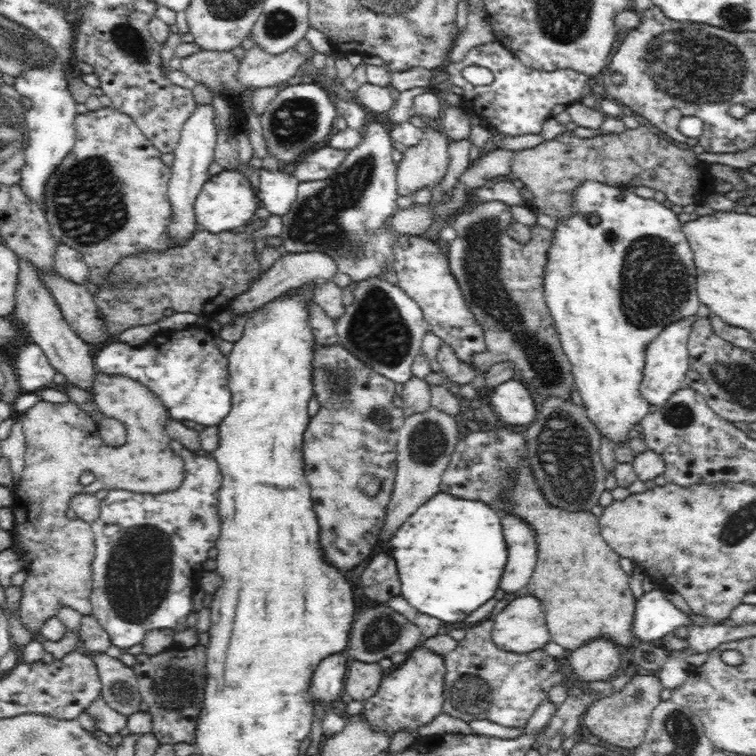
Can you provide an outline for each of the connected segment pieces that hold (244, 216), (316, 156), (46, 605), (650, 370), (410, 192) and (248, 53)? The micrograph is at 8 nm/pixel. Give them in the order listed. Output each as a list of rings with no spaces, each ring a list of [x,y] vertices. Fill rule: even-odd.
[[[224,169],[205,182],[200,194],[195,198],[193,209],[195,220],[201,230],[220,234],[222,231],[234,231],[243,227],[254,218],[256,210],[260,207],[261,199],[243,172],[238,169]]]
[[[324,146],[313,151],[304,162],[296,166],[295,178],[300,182],[310,180],[322,180],[331,176],[343,164],[343,161],[350,155],[352,149],[335,148],[334,146]]]
[[[76,400],[52,403],[40,401],[20,414],[18,420],[23,428],[26,439],[26,454],[24,454],[24,470],[21,479],[13,485],[13,502],[10,509],[14,524],[11,526],[13,539],[10,550],[17,554],[21,568],[28,576],[19,586],[22,593],[19,610],[16,613],[20,624],[32,635],[41,633],[42,626],[48,620],[57,618],[63,608],[71,608],[82,615],[91,614],[90,596],[93,587],[92,562],[95,555],[95,536],[91,523],[76,518],[71,513],[70,502],[78,494],[93,495],[99,490],[126,490],[128,492],[160,494],[173,491],[181,486],[184,479],[185,464],[171,448],[172,438],[156,444],[150,438],[150,430],[134,430],[127,428],[127,437],[121,445],[107,445],[100,438],[99,423],[94,420],[92,413],[81,409],[82,403]],[[138,432],[134,438],[132,434]],[[84,472],[92,472],[94,481],[88,485],[80,484],[80,476]]]
[[[688,315],[677,320],[676,323],[670,323],[654,340],[648,343],[643,378],[639,385],[640,397],[645,402],[664,407],[676,392],[686,387],[685,376],[689,367],[687,342],[692,326],[698,317],[698,315]]]
[[[430,127],[419,145],[410,146],[396,165],[399,196],[413,198],[420,190],[434,189],[446,177],[449,166],[449,138]]]
[[[252,44],[248,49],[246,45],[245,55],[238,62],[236,77],[246,87],[254,87],[254,90],[274,84],[283,86],[283,82],[294,76],[306,59],[306,55],[298,52],[295,46],[281,54],[270,55],[260,46]]]

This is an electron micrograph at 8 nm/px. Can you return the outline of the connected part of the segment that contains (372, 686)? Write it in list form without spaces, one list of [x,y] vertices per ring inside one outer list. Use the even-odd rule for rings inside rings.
[[[358,660],[347,666],[345,691],[352,700],[363,701],[376,692],[384,670],[378,663],[362,663]]]

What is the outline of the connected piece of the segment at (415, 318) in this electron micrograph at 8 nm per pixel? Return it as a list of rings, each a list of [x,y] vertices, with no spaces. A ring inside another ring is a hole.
[[[371,277],[358,283],[354,302],[344,309],[345,312],[335,323],[338,344],[370,370],[396,384],[410,380],[413,377],[412,363],[421,352],[424,335],[430,332],[418,303],[395,285]]]

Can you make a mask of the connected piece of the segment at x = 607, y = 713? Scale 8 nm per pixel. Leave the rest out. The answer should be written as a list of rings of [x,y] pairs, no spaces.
[[[634,676],[619,691],[614,691],[610,695],[591,702],[583,714],[580,724],[603,743],[617,745],[618,748],[626,748],[632,752],[636,747],[640,747],[640,744],[643,744],[653,710],[662,701],[659,695],[661,688],[658,676]]]

